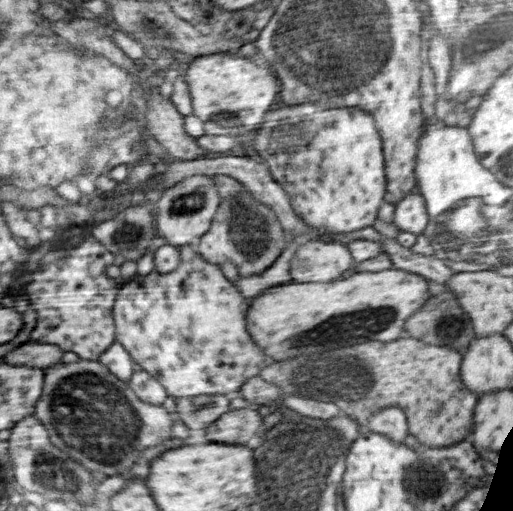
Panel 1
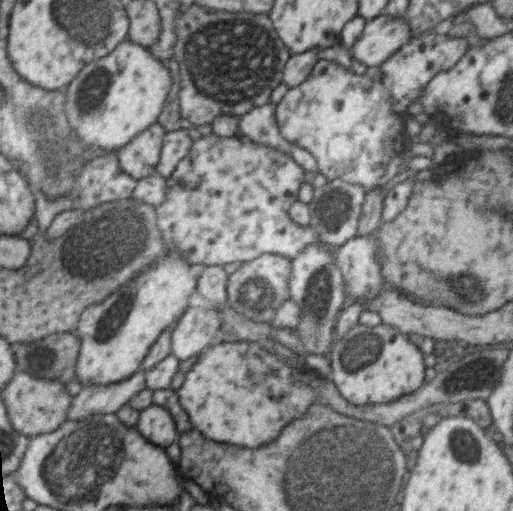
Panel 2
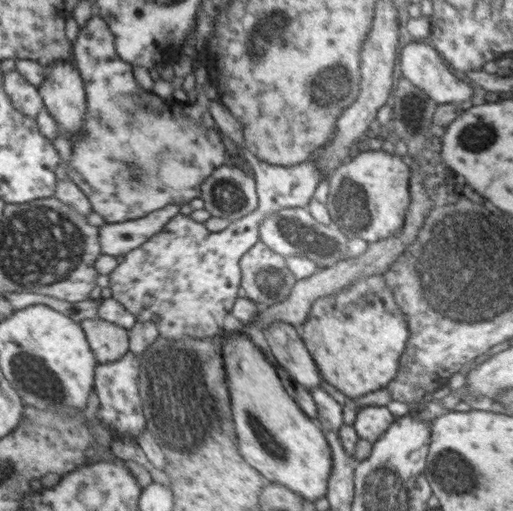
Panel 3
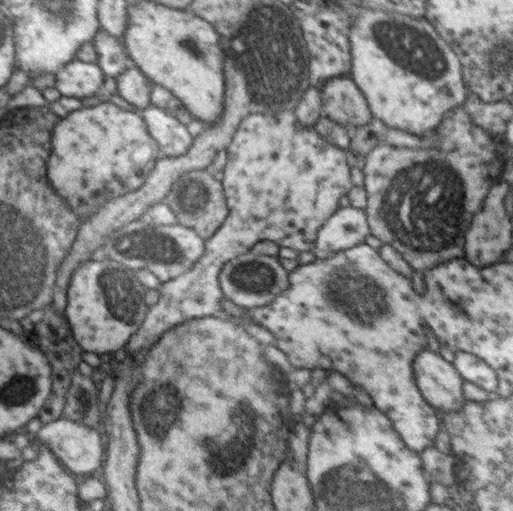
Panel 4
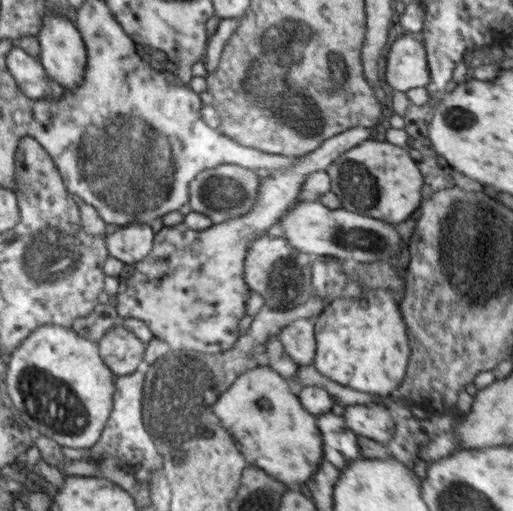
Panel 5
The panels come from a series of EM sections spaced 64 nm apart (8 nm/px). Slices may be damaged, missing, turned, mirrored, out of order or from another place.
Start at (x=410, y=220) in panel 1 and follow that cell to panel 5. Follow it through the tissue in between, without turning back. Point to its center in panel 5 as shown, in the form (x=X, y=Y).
(x=370, y=421)

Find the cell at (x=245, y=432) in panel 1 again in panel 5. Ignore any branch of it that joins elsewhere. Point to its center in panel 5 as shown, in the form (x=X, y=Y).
(x=123, y=351)

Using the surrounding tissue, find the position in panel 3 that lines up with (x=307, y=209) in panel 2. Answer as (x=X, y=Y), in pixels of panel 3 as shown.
(x=218, y=216)

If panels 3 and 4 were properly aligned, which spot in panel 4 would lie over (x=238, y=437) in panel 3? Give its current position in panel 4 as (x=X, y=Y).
(x=215, y=42)

